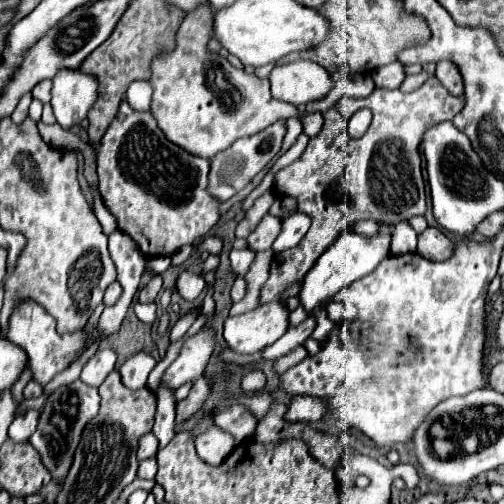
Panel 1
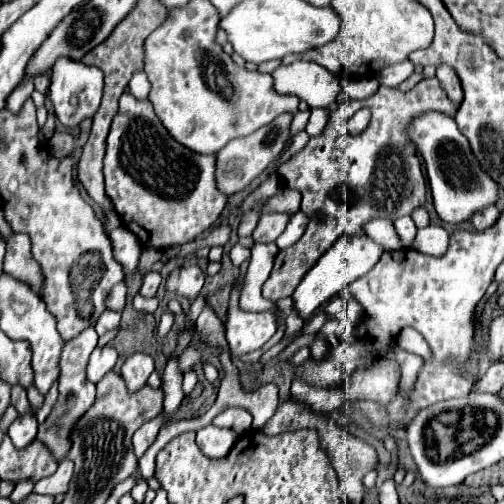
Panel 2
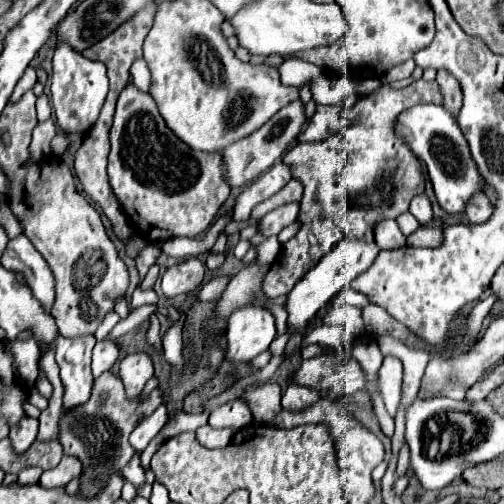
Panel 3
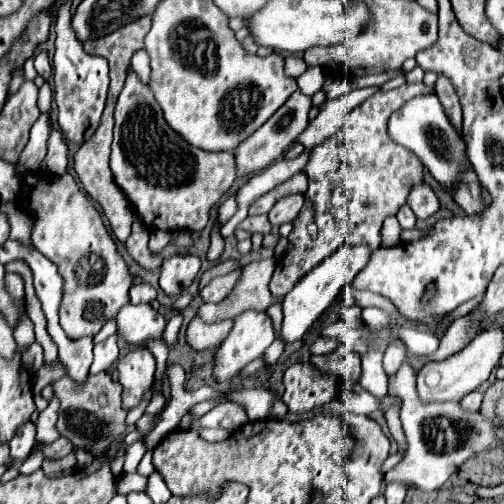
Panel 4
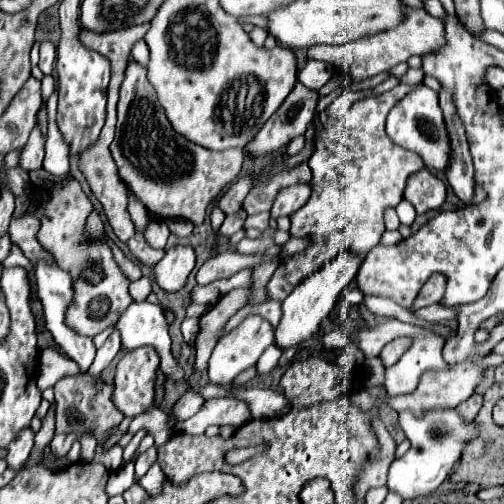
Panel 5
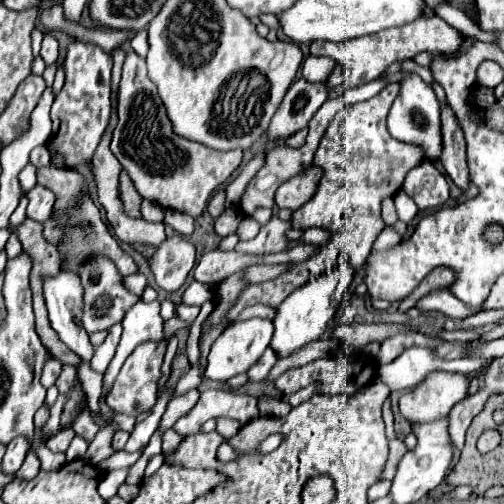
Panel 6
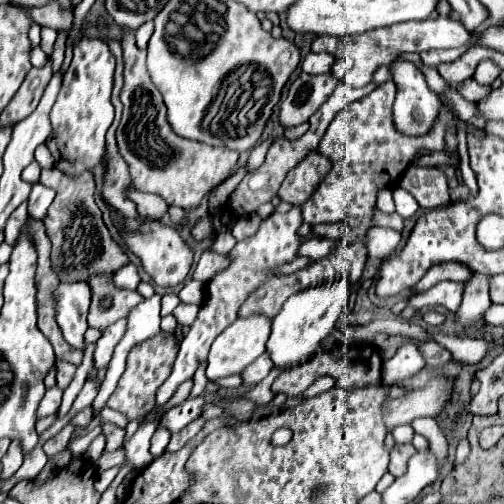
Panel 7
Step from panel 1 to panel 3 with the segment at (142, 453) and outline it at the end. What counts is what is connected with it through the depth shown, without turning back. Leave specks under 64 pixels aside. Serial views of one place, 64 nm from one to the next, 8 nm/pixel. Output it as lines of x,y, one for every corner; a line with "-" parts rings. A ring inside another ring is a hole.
162,404
154,414
144,419
138,425
138,428
130,434
129,443
134,450
142,453
142,450
162,430
162,426
166,424
166,420
168,420
168,412
166,412
166,406

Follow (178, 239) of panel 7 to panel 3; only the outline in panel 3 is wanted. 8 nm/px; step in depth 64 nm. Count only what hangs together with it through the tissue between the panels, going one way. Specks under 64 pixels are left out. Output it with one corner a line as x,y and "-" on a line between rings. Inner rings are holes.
190,258
176,266
170,266
162,278
162,292
168,298
180,294
192,294
202,286
204,280
204,264
198,258

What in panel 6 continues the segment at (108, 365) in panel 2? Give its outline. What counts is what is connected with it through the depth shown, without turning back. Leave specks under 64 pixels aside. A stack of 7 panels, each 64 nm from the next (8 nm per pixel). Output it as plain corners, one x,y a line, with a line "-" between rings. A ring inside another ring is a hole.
120,324
112,326
110,332
108,332
108,338
104,340
104,344
102,344
100,348
96,348
96,354
94,354
92,362
90,362
92,370
104,374
104,370
106,370
108,364
110,364
110,360
114,358
114,352
116,352
118,342
120,342

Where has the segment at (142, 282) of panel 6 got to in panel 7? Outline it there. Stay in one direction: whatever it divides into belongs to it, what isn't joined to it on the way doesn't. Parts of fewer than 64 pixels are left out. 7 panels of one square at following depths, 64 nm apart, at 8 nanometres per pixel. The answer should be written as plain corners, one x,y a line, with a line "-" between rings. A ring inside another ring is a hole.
128,264
124,268
120,268
116,274
114,274
114,284
118,288
126,288
126,290
136,290
138,284
140,284
140,276
138,276
138,270
134,264

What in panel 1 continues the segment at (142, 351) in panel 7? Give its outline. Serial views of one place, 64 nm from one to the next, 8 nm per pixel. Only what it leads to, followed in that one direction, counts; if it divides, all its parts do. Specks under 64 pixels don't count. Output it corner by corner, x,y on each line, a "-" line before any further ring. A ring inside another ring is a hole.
138,352
134,354
132,358
128,358
122,366
120,366
120,376
122,376
122,382
126,388
130,390
138,390
138,388
144,388
146,386
146,380
148,380
148,374
152,372
152,368
156,366
156,360
146,354
146,352

